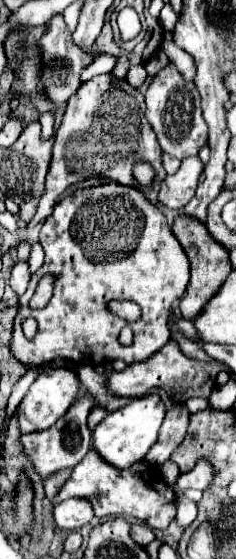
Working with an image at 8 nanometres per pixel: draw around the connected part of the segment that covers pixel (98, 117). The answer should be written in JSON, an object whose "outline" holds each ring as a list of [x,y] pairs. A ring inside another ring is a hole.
{"outline":[[[97,75],[69,99],[65,107],[63,121],[57,129],[53,143],[53,159],[49,165],[49,175],[45,179],[45,195],[41,195],[37,211],[29,223],[37,225],[51,213],[59,195],[83,179],[109,179],[121,185],[133,185],[145,193],[151,203],[159,203],[159,185],[165,179],[165,169],[161,161],[161,147],[149,121],[145,119],[143,95],[133,89],[127,81],[115,79],[111,75]],[[145,161],[155,169],[155,179],[151,185],[139,185],[133,177],[135,163]]]}

